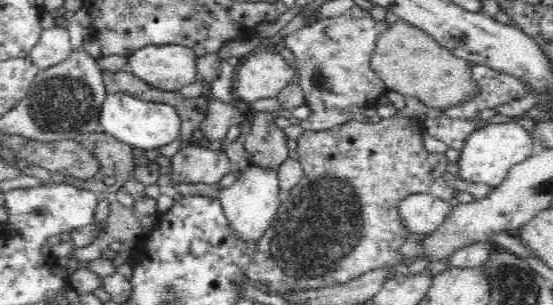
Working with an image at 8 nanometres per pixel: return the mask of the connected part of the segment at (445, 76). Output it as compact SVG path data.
M402 19L390 22L390 28L378 34L376 48L370 54L370 65L388 91L416 97L429 108L450 109L473 100L479 94L469 61L454 56L430 34Z

